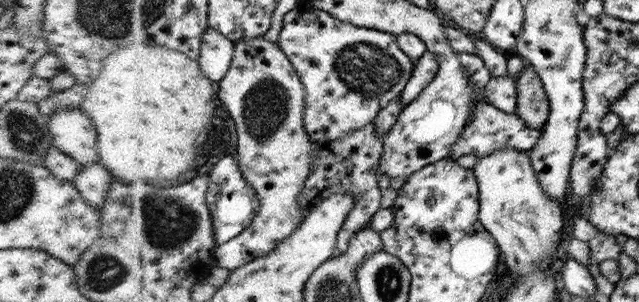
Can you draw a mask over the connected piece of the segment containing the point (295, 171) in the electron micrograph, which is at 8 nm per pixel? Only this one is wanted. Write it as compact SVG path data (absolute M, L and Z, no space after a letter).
M263 37L236 42L236 52L232 68L219 84L219 98L223 108L235 119L239 134L239 163L246 180L258 191L262 208L254 222L233 238L216 249L218 266L236 270L255 262L258 258L276 251L296 231L307 222L308 216L300 206L300 197L306 189L308 179L319 162L318 142L308 132L305 120L307 113L307 86L296 70L295 63L287 55L280 43L264 40Z

